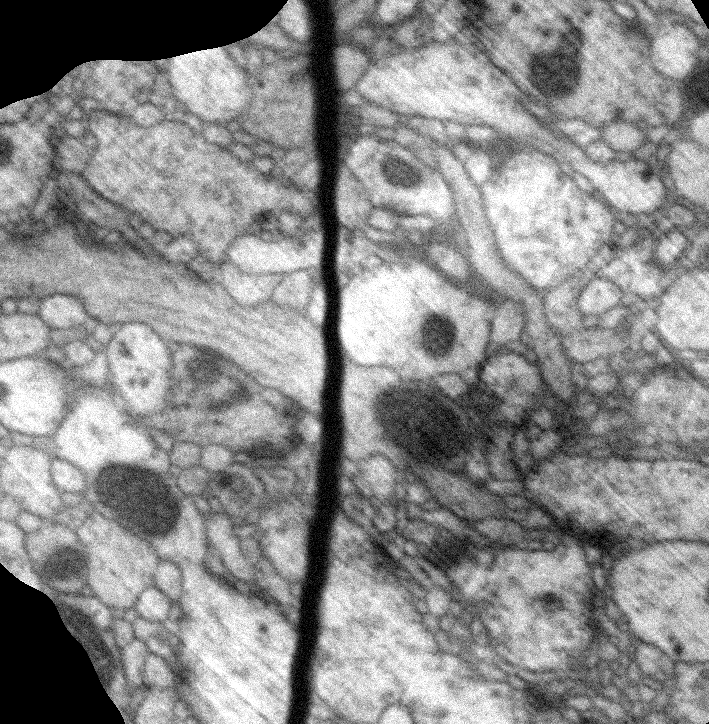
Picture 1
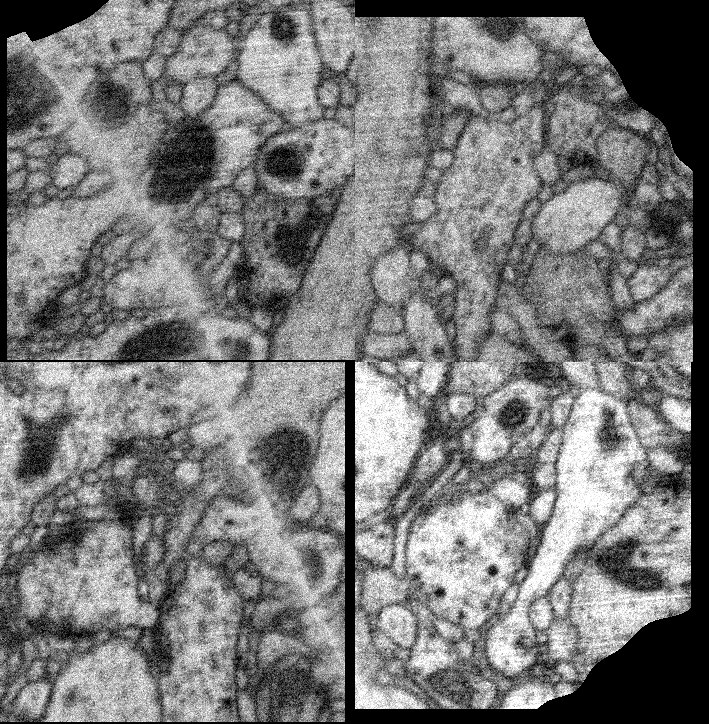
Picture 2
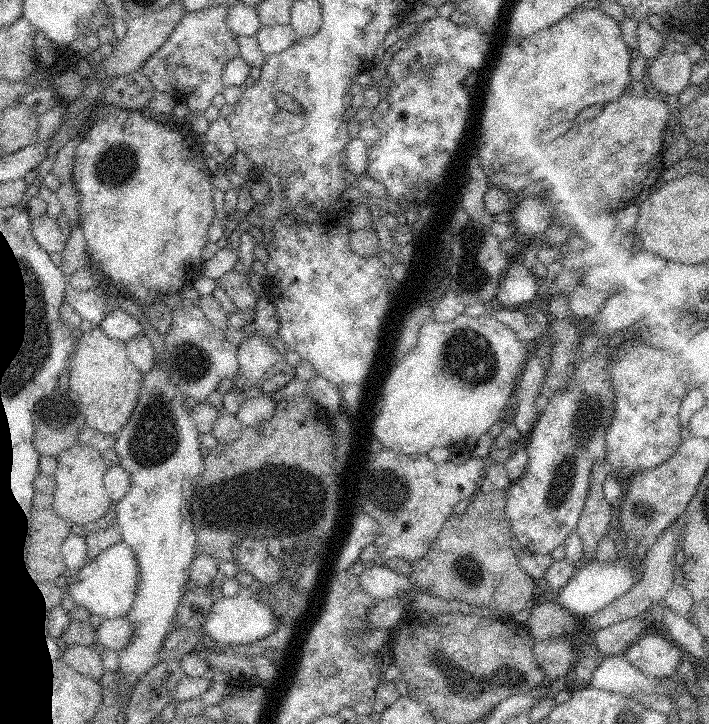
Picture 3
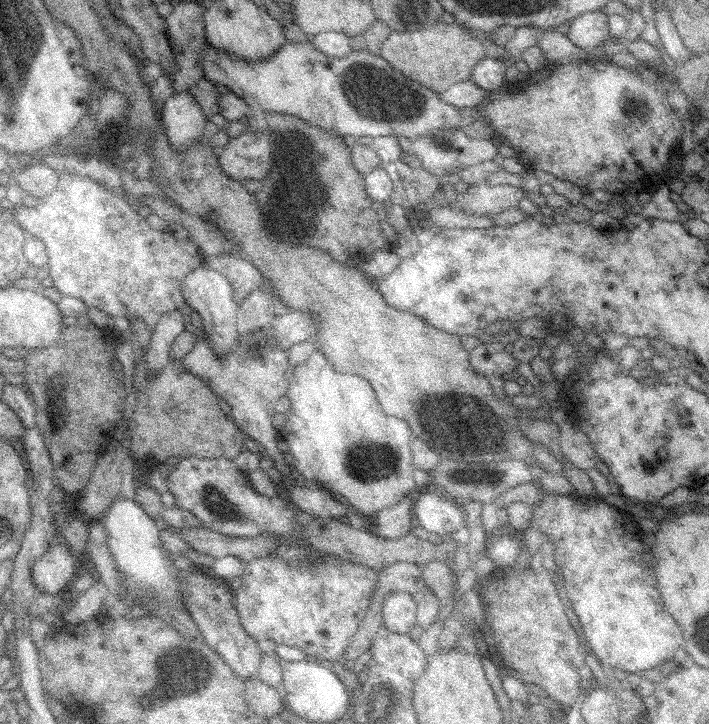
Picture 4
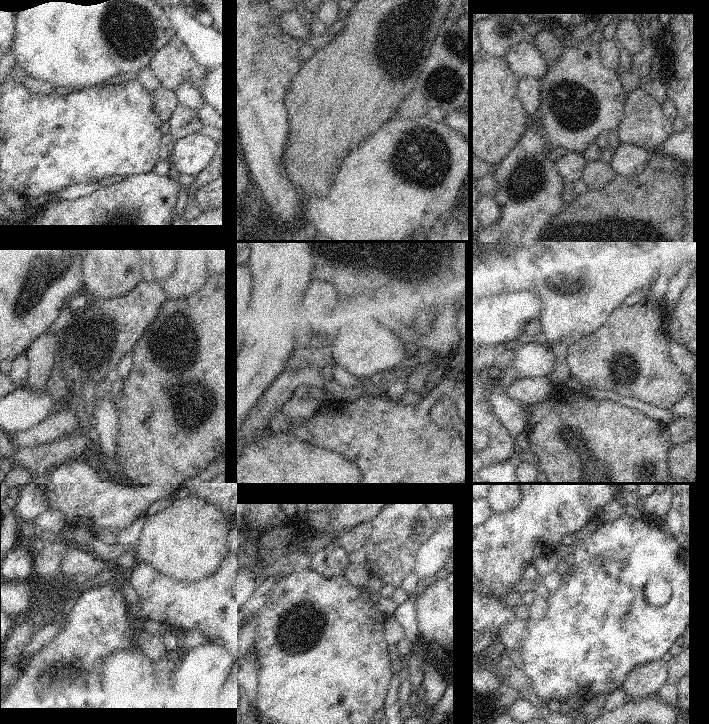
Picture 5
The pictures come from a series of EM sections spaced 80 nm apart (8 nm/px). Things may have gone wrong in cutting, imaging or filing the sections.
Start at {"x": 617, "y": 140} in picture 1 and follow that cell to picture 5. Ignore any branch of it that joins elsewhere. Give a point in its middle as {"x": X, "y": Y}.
{"x": 192, "y": 272}

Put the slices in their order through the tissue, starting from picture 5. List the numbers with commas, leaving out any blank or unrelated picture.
5, 3, 4, 1, 2

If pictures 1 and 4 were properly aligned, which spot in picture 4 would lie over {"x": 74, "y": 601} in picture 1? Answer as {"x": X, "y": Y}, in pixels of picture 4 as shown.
{"x": 454, "y": 3}

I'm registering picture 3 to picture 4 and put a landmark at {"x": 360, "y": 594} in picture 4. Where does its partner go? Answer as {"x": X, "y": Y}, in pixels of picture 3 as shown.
{"x": 619, "y": 346}

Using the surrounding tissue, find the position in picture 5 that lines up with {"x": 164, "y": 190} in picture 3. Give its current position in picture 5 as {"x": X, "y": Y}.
{"x": 343, "y": 664}

